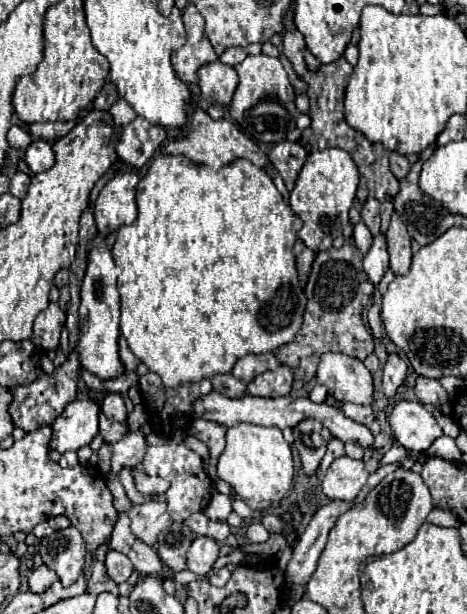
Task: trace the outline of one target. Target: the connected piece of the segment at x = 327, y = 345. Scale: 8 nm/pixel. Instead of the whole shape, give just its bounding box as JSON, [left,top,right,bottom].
[276,237,374,383]

